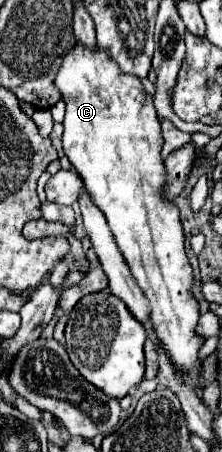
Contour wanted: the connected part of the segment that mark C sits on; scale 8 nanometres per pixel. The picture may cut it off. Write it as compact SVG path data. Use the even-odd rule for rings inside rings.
M76 43L76 47L64 57L64 63L56 75L56 87L60 89L66 101L66 117L64 117L64 137L62 147L72 167L84 181L84 187L92 199L92 203L104 213L108 225L112 227L116 245L120 247L128 267L142 289L144 297L150 303L150 323L156 331L160 349L168 355L170 363L176 371L186 377L196 391L204 391L204 375L200 359L200 347L204 345L204 337L196 333L196 323L200 319L200 303L192 295L192 265L184 247L184 233L180 223L180 211L174 201L166 199L166 179L168 171L164 159L160 155L162 149L162 133L160 119L156 117L156 109L152 97L144 91L142 83L134 75L126 75L104 55L104 51L88 51L84 45Z

